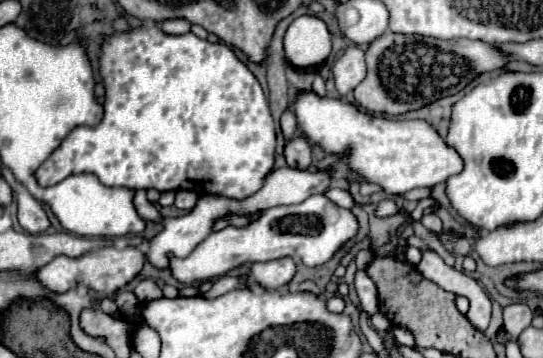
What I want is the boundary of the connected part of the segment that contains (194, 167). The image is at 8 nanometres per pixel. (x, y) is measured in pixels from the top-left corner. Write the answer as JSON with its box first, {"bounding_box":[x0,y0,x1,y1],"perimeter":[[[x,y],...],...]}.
{"bounding_box":[37,24,275,198],"perimeter":[[[155,24],[135,28],[133,32],[121,32],[113,34],[105,40],[101,60],[99,60],[99,72],[105,84],[105,116],[103,122],[95,128],[89,126],[79,126],[75,128],[63,142],[61,146],[43,162],[43,166],[37,170],[37,182],[39,186],[55,186],[63,178],[71,174],[81,174],[81,172],[91,172],[95,174],[105,186],[125,186],[125,188],[157,188],[159,192],[167,190],[195,190],[197,194],[217,194],[217,196],[227,196],[227,198],[245,198],[257,192],[263,186],[265,176],[273,170],[273,156],[275,156],[275,122],[271,118],[269,124],[269,106],[263,96],[263,90],[255,76],[249,72],[249,68],[235,56],[231,48],[225,44],[209,44],[207,40],[197,38],[195,34],[183,34],[183,36],[169,36],[157,30]]]}

